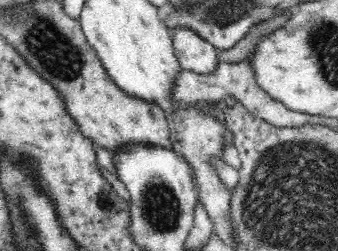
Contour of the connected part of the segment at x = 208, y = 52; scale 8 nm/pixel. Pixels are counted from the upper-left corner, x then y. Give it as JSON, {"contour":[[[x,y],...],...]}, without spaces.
{"contour":[[[177,25],[169,29],[169,35],[173,54],[181,69],[209,73],[219,64],[216,47],[194,29],[186,25]]]}

